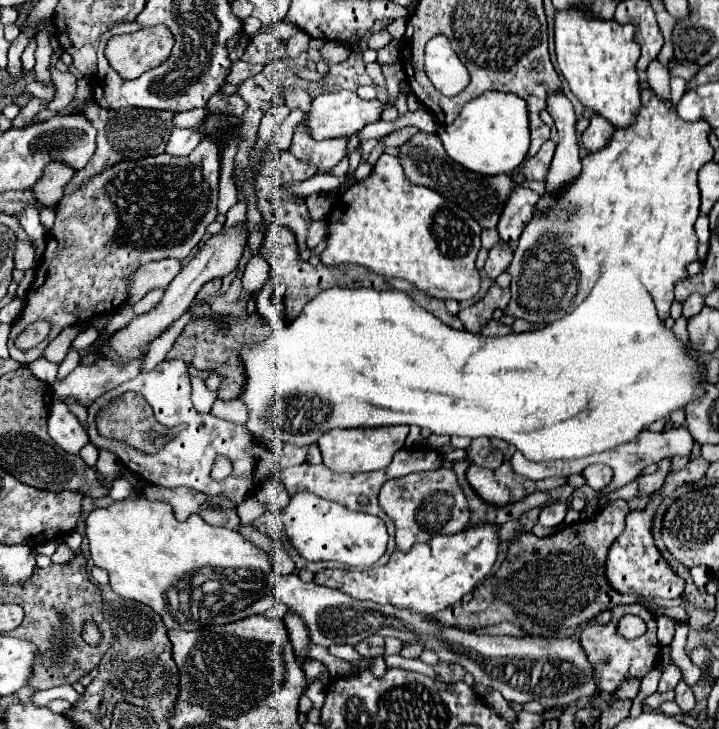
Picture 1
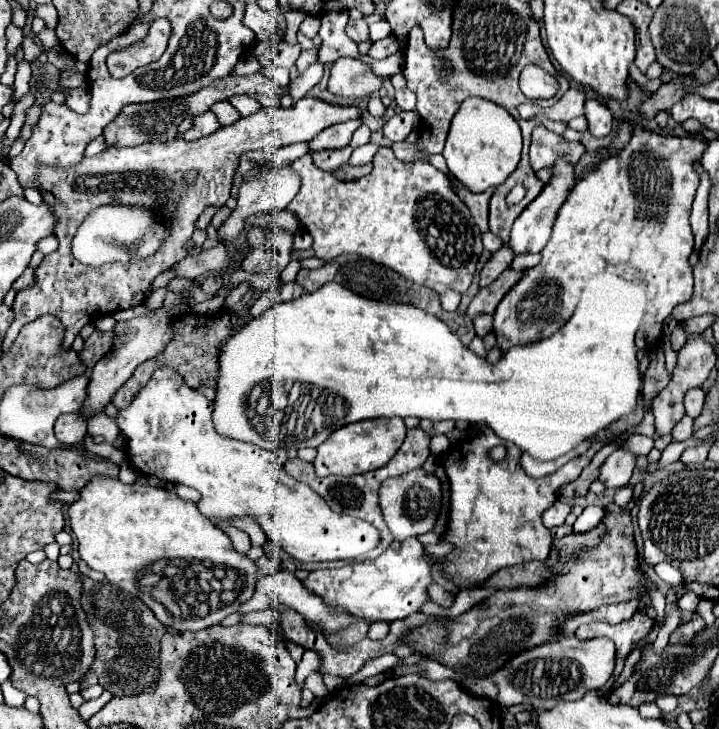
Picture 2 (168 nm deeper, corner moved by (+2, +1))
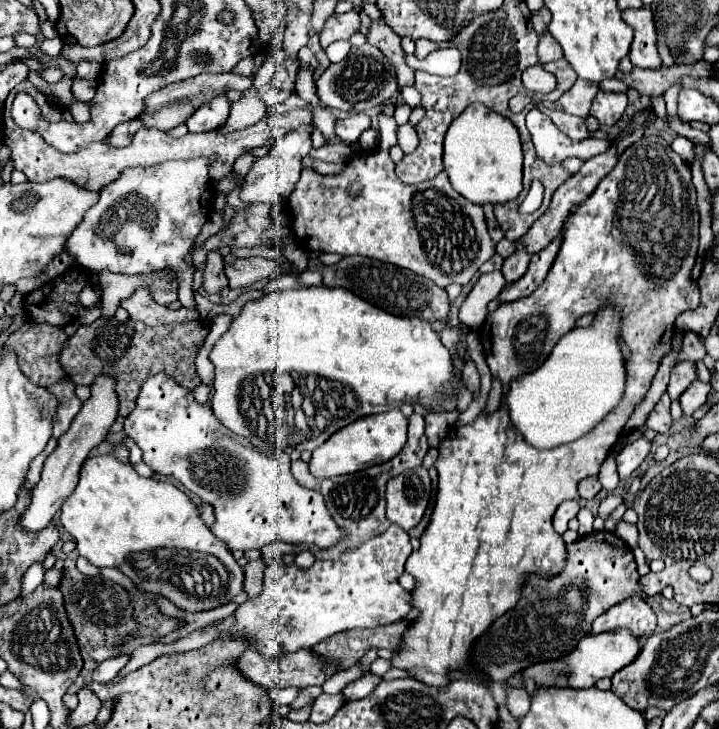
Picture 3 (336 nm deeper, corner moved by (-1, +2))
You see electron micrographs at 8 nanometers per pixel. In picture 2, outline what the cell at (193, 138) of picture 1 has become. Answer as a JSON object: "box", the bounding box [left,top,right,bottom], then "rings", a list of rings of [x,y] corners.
{"box":[184,111,222,141],"rings":[[[206,111],[204,115],[194,117],[194,123],[192,123],[192,127],[184,133],[184,139],[188,139],[188,141],[202,139],[202,137],[214,133],[214,131],[220,129],[220,127],[222,127],[222,125],[218,123],[218,117],[216,117],[212,111]]]}

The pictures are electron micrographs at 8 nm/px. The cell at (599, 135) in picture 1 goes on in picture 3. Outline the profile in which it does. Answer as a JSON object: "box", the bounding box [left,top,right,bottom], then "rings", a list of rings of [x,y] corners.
{"box":[591,90,627,126],"rings":[[[599,90],[593,100],[593,106],[591,106],[591,116],[595,116],[599,120],[599,124],[613,126],[623,116],[625,106],[627,106],[625,94]]]}

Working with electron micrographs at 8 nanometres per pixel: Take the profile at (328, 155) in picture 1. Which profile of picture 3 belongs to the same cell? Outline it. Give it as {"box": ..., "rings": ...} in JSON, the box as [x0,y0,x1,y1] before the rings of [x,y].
{"box":[335,112,371,144],"rings":[[[359,112],[359,114],[351,114],[351,116],[345,118],[345,120],[337,120],[335,132],[337,132],[337,136],[343,138],[345,142],[353,144],[353,142],[359,140],[361,132],[367,130],[369,126],[371,126],[371,118],[369,118],[367,114],[363,114],[363,112]]]}

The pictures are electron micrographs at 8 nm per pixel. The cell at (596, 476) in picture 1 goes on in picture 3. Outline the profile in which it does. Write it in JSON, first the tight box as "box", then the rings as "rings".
{"box":[617,438,651,480],"rings":[[[639,438],[631,444],[627,444],[617,456],[617,472],[619,472],[619,478],[621,480],[627,480],[637,468],[639,464],[645,460],[645,456],[649,454],[649,448],[651,448],[651,442],[647,438]]]}

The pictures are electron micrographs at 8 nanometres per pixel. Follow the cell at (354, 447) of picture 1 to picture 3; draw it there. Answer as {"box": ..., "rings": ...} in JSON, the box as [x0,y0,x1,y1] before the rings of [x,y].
{"box":[309,410,407,478],"rings":[[[389,410],[387,414],[359,418],[359,422],[353,422],[351,426],[339,430],[339,434],[333,434],[327,440],[327,446],[319,446],[319,450],[313,452],[309,470],[317,478],[333,478],[339,474],[365,470],[369,466],[391,460],[395,454],[399,454],[405,442],[407,442],[407,418],[401,414],[401,410]]]}

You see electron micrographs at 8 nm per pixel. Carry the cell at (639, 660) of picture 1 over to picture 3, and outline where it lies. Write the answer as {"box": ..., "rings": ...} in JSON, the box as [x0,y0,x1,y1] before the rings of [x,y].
{"box":[589,596,655,638],"rings":[[[633,596],[595,618],[589,634],[601,634],[617,628],[629,628],[635,636],[647,638],[655,630],[655,614],[643,598]]]}

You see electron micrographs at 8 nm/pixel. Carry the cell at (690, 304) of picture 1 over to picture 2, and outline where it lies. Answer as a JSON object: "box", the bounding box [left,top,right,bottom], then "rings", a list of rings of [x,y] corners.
{"box":[670,327,686,351],"rings":[[[676,327],[676,329],[670,333],[670,347],[672,347],[674,351],[680,351],[680,347],[684,347],[684,343],[686,343],[686,333],[684,333],[682,327]]]}

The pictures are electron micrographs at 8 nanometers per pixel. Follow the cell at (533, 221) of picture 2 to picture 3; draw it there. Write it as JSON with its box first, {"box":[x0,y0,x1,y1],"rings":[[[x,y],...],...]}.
{"box":[501,242,531,282],"rings":[[[515,242],[515,244],[517,244],[517,250],[509,258],[505,258],[503,268],[501,268],[507,282],[515,282],[515,278],[521,278],[531,262],[531,254],[519,242]]]}

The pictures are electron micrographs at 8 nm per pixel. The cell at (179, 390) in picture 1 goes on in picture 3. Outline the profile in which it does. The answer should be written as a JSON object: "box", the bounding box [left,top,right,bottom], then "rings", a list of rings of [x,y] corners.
{"box":[125,372,347,552],"rings":[[[159,372],[143,384],[137,396],[137,406],[133,414],[125,418],[125,434],[133,438],[135,444],[141,448],[143,462],[151,470],[183,482],[183,486],[189,492],[197,494],[203,502],[213,506],[215,524],[211,526],[211,532],[219,540],[227,542],[231,550],[245,552],[249,548],[263,548],[265,544],[275,544],[275,542],[311,544],[311,546],[329,550],[347,538],[347,532],[331,518],[323,502],[323,496],[315,490],[309,490],[297,484],[297,480],[293,478],[289,470],[291,466],[289,454],[283,452],[271,458],[265,452],[257,450],[249,440],[227,430],[213,416],[207,404],[199,404],[193,398],[193,392],[179,386],[169,374]]]}

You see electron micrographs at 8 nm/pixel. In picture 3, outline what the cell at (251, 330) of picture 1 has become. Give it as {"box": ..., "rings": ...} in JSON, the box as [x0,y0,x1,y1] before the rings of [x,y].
{"box":[61,318,209,418],"rings":[[[99,318],[79,330],[67,340],[67,346],[61,350],[61,366],[75,384],[89,386],[97,374],[111,374],[117,380],[119,394],[119,414],[125,418],[133,412],[137,394],[143,382],[157,374],[167,372],[181,386],[193,390],[201,384],[201,378],[195,370],[195,356],[199,344],[209,334],[209,324],[205,320],[193,322],[171,322],[167,326],[145,326],[143,322],[127,320],[119,324],[115,318]]]}

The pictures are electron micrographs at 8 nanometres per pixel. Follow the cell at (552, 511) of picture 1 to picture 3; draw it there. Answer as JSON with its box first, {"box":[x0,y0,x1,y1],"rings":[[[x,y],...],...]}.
{"box":[553,500,579,534],"rings":[[[575,500],[563,502],[563,504],[557,508],[555,516],[553,516],[553,528],[555,528],[559,534],[563,534],[563,532],[567,530],[567,522],[569,522],[571,518],[575,518],[577,512],[579,512],[579,502],[575,502]]]}

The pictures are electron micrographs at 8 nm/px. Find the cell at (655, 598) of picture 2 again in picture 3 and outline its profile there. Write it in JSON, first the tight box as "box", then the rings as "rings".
{"box":[615,520,639,548],"rings":[[[619,520],[617,526],[615,526],[615,536],[621,538],[627,546],[635,548],[637,546],[637,540],[639,540],[639,532],[637,532],[637,526],[635,524],[629,524],[625,520]]]}

